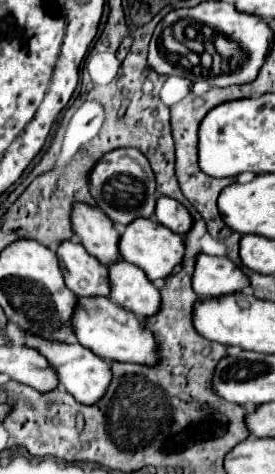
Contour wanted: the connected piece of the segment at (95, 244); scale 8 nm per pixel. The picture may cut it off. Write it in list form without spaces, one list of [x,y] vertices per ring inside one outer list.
[[[75,204],[71,218],[73,218],[75,234],[79,236],[83,248],[91,256],[99,258],[99,262],[105,266],[111,266],[121,258],[119,256],[121,234],[99,208]]]

